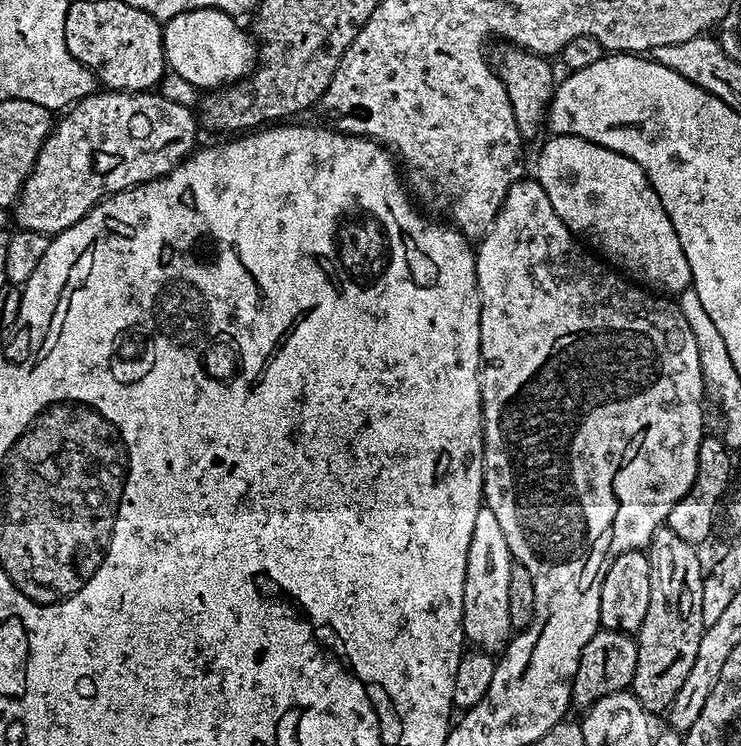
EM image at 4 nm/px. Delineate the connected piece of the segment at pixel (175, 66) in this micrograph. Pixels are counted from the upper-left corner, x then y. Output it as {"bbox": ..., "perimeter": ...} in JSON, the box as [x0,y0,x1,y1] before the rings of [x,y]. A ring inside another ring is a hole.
{"bbox":[162,8,258,90],"perimeter":[[[217,8],[190,10],[170,18],[162,28],[167,67],[182,74],[197,90],[220,90],[243,80],[256,67],[258,44],[236,24],[237,17]]]}

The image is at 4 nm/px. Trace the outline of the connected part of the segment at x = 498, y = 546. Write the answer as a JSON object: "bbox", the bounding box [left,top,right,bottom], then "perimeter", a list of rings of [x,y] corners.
{"bbox":[462,506,514,653],"perimeter":[[[482,506],[474,522],[470,554],[466,556],[466,590],[462,610],[464,639],[479,651],[503,653],[514,635],[510,622],[510,570],[513,563],[510,546],[506,546],[506,537],[502,534],[502,526],[498,526],[498,518],[494,518],[487,506]]]}

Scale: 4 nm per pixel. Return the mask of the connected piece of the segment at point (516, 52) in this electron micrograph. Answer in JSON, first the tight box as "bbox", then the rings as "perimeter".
{"bbox":[490,42,558,141],"perimeter":[[[496,42],[490,48],[490,63],[498,74],[502,86],[506,86],[506,94],[510,98],[510,106],[514,110],[514,122],[518,126],[521,137],[525,141],[532,140],[545,127],[548,115],[548,104],[552,101],[552,93],[556,90],[558,76],[552,73],[547,59],[536,52],[528,52],[511,42]]]}

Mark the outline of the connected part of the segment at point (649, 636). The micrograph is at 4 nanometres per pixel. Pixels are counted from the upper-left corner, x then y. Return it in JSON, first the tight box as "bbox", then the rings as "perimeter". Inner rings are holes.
{"bbox":[630,526,705,714],"perimeter":[[[667,526],[659,528],[652,536],[652,541],[649,542],[646,555],[650,562],[650,606],[646,609],[646,618],[642,618],[642,626],[639,632],[635,633],[636,645],[638,646],[638,662],[634,666],[634,678],[630,685],[632,695],[638,698],[638,702],[644,708],[644,711],[649,714],[667,713],[669,706],[674,702],[674,698],[678,694],[678,690],[682,690],[682,682],[686,682],[686,678],[690,675],[690,669],[694,666],[694,658],[698,658],[698,642],[702,642],[702,634],[705,626],[702,620],[702,588],[705,578],[705,565],[700,565],[700,556],[697,545],[690,542],[682,542],[682,538],[678,538],[678,534],[674,534],[674,530],[670,530]]]}

